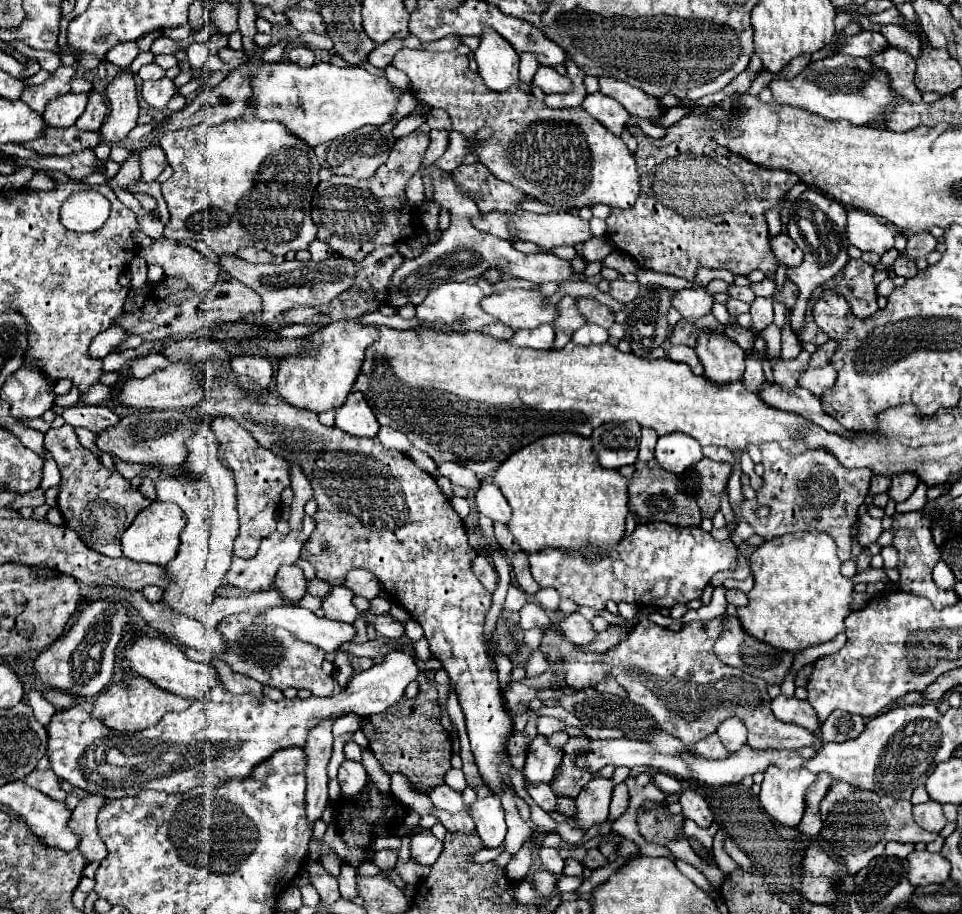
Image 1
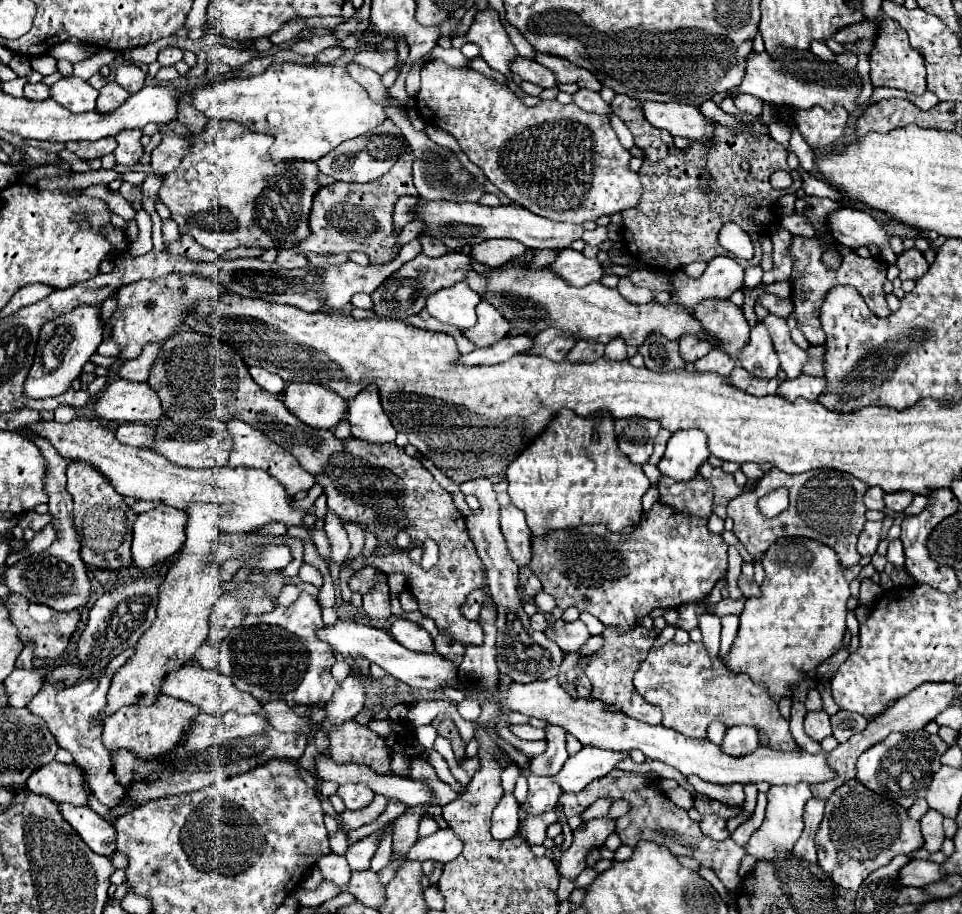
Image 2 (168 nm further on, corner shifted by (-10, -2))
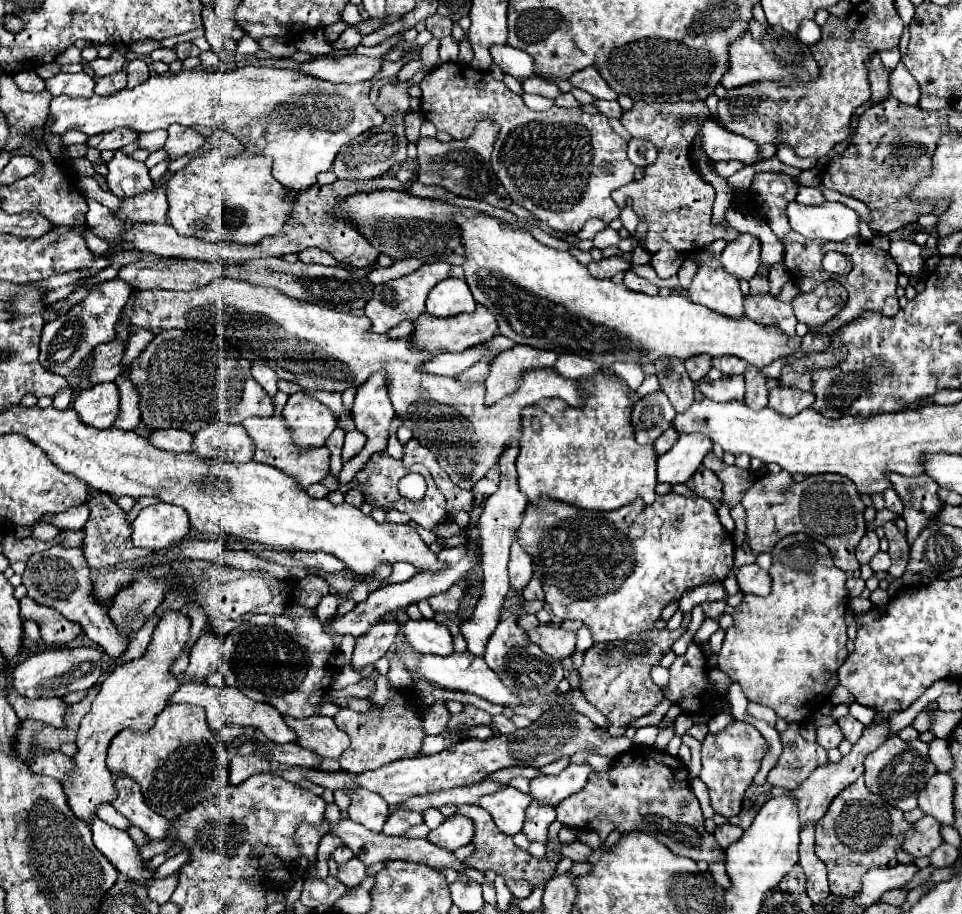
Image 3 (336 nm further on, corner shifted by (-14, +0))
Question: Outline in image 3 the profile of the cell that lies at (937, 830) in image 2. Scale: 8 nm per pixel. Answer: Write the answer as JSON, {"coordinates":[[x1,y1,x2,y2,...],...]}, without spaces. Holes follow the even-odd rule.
{"coordinates":[[925,816,919,822,915,822,907,832,907,838,903,842,903,852,907,852,913,858,929,856,943,842,939,828,941,824,931,816]]}

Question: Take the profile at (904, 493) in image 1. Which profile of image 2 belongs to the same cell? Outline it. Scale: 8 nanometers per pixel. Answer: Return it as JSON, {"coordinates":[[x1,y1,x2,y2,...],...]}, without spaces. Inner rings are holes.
{"coordinates":[[891,492,891,494,885,494,887,508,891,508,895,512,903,512,911,502,913,502,913,494,911,492]]}

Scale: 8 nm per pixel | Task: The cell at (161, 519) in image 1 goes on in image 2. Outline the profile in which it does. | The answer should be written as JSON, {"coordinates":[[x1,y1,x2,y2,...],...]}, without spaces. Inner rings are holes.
{"coordinates":[[161,504,145,514,139,514,139,520,135,522,135,530,133,530,133,544,131,544,133,564,143,570,165,564,171,556,175,556,181,550,185,542,185,524,187,524,187,512,167,504]]}

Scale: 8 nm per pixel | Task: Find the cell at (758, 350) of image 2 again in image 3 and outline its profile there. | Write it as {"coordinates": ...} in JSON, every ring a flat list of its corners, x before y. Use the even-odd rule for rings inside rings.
{"coordinates":[[749,366,745,372,745,402,755,410,761,410,767,406,765,376,761,376,755,366]]}

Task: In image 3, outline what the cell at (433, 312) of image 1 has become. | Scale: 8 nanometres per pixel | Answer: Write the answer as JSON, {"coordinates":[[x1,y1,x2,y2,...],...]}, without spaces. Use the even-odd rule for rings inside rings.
{"coordinates":[[445,278,437,282,427,298,427,314,447,318,463,312,473,312,475,300,471,298,471,290,461,278]]}

